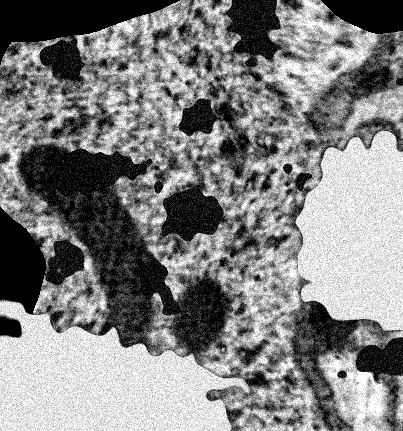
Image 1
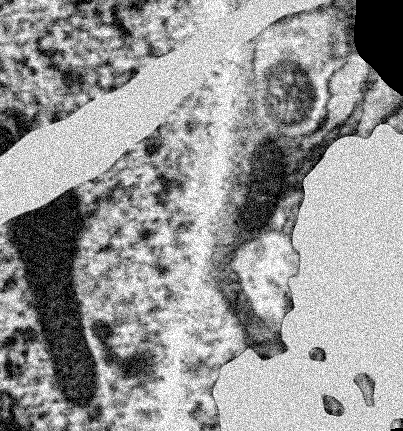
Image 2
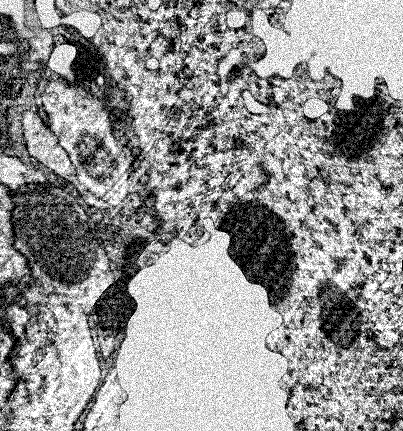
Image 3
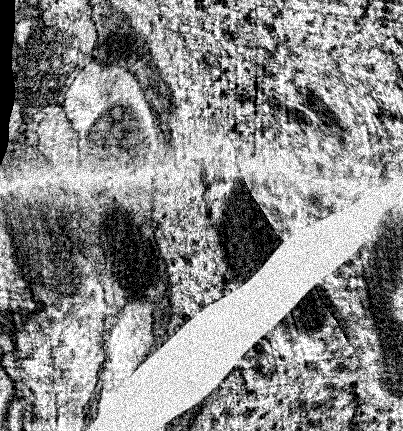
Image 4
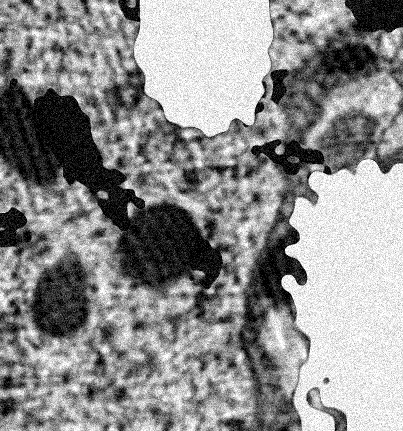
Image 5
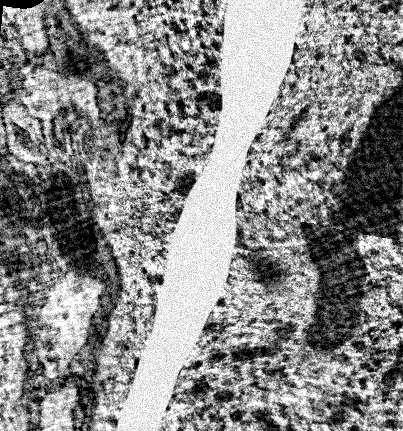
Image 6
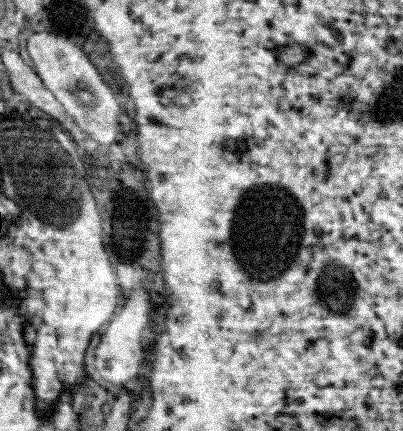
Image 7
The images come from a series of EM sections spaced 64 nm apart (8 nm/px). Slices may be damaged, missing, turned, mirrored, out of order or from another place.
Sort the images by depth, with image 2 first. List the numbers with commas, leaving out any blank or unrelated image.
2, 6, 1, 4, 5, 3, 7

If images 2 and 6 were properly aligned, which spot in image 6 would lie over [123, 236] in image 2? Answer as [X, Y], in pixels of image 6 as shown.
[261, 246]

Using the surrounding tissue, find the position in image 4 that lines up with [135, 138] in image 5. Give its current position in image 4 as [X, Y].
[316, 155]

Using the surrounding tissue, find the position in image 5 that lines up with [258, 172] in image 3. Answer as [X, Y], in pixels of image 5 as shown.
[142, 183]

